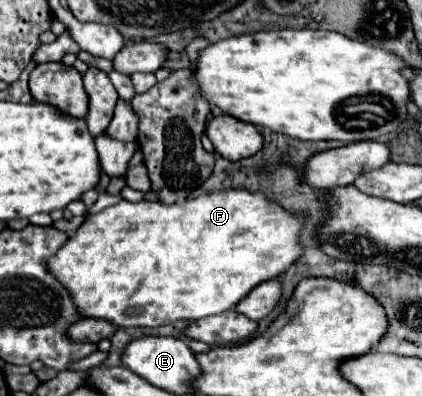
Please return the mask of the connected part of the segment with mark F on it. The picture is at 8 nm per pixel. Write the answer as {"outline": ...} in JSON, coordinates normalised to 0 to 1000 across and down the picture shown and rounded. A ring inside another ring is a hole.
{"outline":[[[540,480],[540,485],[502,485],[502,490],[483,490],[474,500],[445,505],[441,515],[374,515],[374,510],[299,510],[284,505],[270,520],[246,525],[232,540],[209,545],[190,576],[161,596],[161,606],[142,621],[142,631],[114,652],[114,687],[123,687],[123,697],[133,697],[133,707],[142,707],[142,717],[152,727],[161,727],[161,737],[175,747],[171,763],[180,768],[180,783],[194,803],[232,803],[232,808],[251,808],[280,828],[379,828],[398,813],[412,808],[474,808],[488,798],[507,798],[507,793],[526,793],[545,778],[555,778],[578,747],[588,747],[588,737],[630,707],[654,702],[659,692],[668,692],[673,682],[682,682],[687,667],[697,667],[711,646],[716,646],[716,626],[706,621],[706,586],[711,586],[711,551],[687,545],[668,520],[645,515],[640,505],[630,505],[616,485],[569,485],[569,480]]]}

